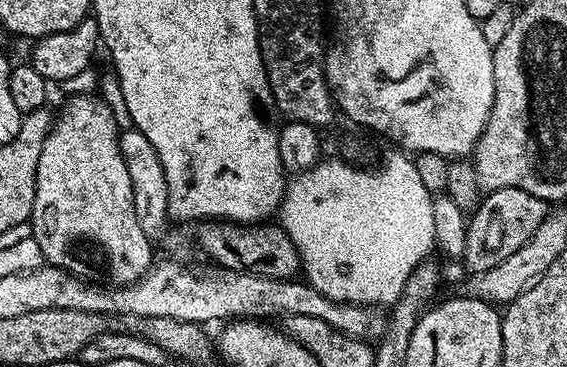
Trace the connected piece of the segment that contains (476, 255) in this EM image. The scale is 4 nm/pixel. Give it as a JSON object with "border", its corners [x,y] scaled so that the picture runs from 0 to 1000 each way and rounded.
{"border":[[[887,510],[859,523],[824,599],[825,651],[820,657],[815,717],[827,728],[832,749],[848,749],[857,733],[871,733],[871,722],[892,711],[892,700],[921,678],[921,668],[942,646],[968,580],[968,556],[921,515]]]}

